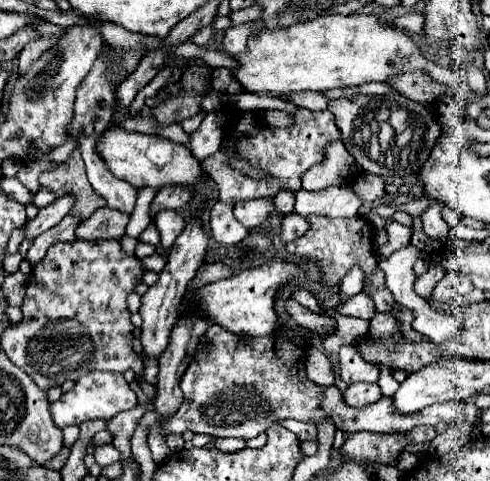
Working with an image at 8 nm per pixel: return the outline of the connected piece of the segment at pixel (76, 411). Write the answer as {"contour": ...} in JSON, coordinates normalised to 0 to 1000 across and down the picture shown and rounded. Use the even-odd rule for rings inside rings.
{"contour":[[[196,771],[163,784],[163,792],[155,792],[155,805],[147,813],[131,817],[118,834],[102,842],[102,859],[114,884],[135,888],[135,884],[163,884],[167,875],[180,871],[229,871],[237,859],[278,846],[278,838],[282,838],[278,817],[265,809],[261,792],[245,775]]]}

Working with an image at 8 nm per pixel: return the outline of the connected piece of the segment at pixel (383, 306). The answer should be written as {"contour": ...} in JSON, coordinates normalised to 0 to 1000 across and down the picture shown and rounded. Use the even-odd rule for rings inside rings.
{"contour":[[[747,597],[743,605],[759,613],[769,647],[780,651],[792,651],[798,647],[806,624],[804,617],[800,617],[800,609],[792,609],[792,601],[776,601],[776,609],[759,609],[759,601],[751,601],[751,597]]]}

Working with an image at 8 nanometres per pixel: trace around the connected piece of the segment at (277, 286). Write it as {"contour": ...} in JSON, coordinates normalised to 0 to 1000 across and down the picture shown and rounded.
{"contour":[[[559,534],[527,555],[498,559],[469,580],[449,580],[400,605],[392,617],[408,617],[416,626],[416,651],[433,659],[457,684],[486,696],[551,696],[567,676],[567,655],[559,642],[563,609],[600,576],[624,568],[624,555],[580,534]]]}

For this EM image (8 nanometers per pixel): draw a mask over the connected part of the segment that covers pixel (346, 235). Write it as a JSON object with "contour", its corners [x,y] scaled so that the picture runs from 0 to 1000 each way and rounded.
{"contour":[[[633,447],[624,451],[633,464],[633,476],[620,484],[620,493],[592,501],[584,509],[588,526],[616,534],[616,538],[637,538],[645,543],[657,563],[661,576],[657,584],[665,593],[690,593],[706,563],[731,547],[739,555],[743,568],[759,568],[759,559],[767,559],[767,514],[763,514],[763,476],[759,468],[743,455],[743,451],[710,451],[710,455],[678,455],[678,451],[661,451],[661,447]]]}

